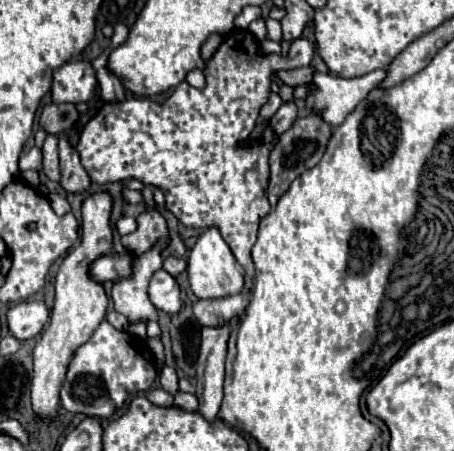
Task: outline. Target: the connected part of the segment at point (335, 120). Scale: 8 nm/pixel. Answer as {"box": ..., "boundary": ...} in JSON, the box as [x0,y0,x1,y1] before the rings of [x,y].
{"box":[307,70,385,126],"boundary":[[[373,70],[357,78],[315,74],[313,82],[317,84],[317,90],[307,96],[307,106],[313,112],[321,112],[329,124],[339,126],[343,124],[343,118],[347,118],[347,114],[351,114],[351,110],[355,110],[355,106],[373,88],[377,88],[383,78],[385,70]]]}

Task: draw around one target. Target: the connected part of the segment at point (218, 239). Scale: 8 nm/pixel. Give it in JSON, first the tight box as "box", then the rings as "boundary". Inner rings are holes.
{"box":[187,228,243,298],"boundary":[[[207,228],[193,246],[189,258],[187,258],[187,272],[189,272],[189,284],[197,298],[223,298],[231,294],[239,294],[243,290],[243,268],[237,268],[237,260],[223,240],[221,232],[217,228]]]}

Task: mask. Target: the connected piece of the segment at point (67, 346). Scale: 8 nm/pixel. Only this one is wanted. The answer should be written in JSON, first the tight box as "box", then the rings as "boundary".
{"box":[31,192,113,416],"boundary":[[[95,192],[83,200],[81,212],[81,244],[75,246],[73,252],[69,252],[63,258],[63,264],[55,278],[55,304],[51,312],[49,326],[41,334],[41,340],[37,340],[37,346],[33,350],[33,382],[31,382],[31,404],[37,414],[53,416],[59,408],[59,388],[63,384],[67,366],[71,362],[73,352],[91,338],[93,330],[103,322],[107,312],[107,292],[103,284],[95,282],[91,278],[91,262],[103,254],[113,252],[113,230],[111,230],[111,210],[113,210],[113,194],[111,192]]]}

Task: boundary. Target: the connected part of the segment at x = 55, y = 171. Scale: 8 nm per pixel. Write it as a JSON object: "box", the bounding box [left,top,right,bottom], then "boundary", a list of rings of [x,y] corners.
{"box":[43,134,59,180],"boundary":[[[49,134],[43,144],[43,172],[49,180],[59,180],[59,154],[57,154],[57,136]]]}

